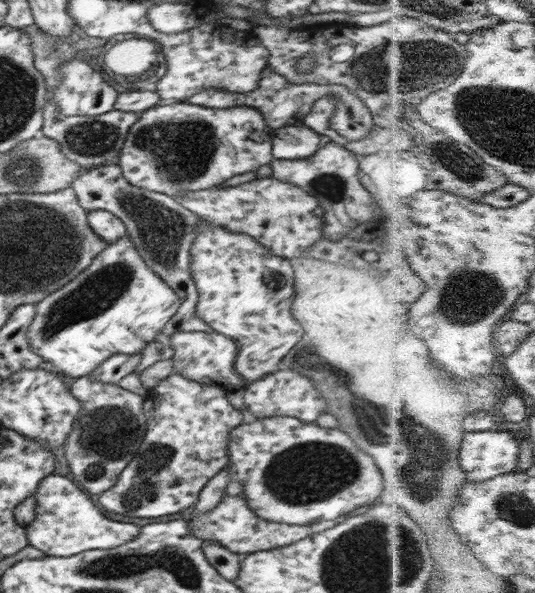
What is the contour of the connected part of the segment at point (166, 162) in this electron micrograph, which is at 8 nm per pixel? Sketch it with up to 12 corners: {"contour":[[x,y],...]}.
{"contour":[[256,108],[141,112],[118,165],[176,197],[270,163]]}

